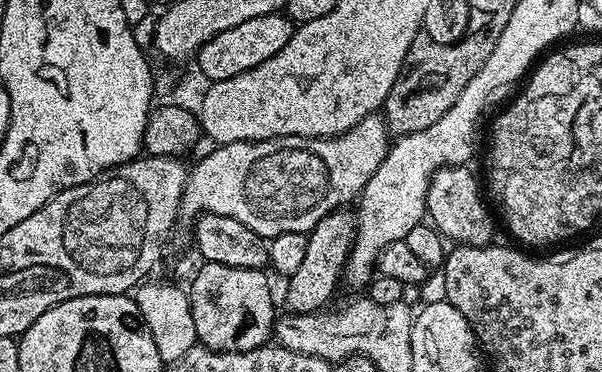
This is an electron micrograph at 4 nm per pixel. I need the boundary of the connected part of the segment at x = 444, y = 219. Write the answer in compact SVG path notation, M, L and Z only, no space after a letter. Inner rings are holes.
M451 166L442 168L434 175L428 186L426 216L429 223L433 224L447 241L453 242L455 245L480 246L481 244L491 243L495 239L494 224L490 221L491 209L484 199L479 177L477 180L469 172L470 170L466 166ZM482 196L484 201L482 201ZM485 203L488 209L486 209Z

